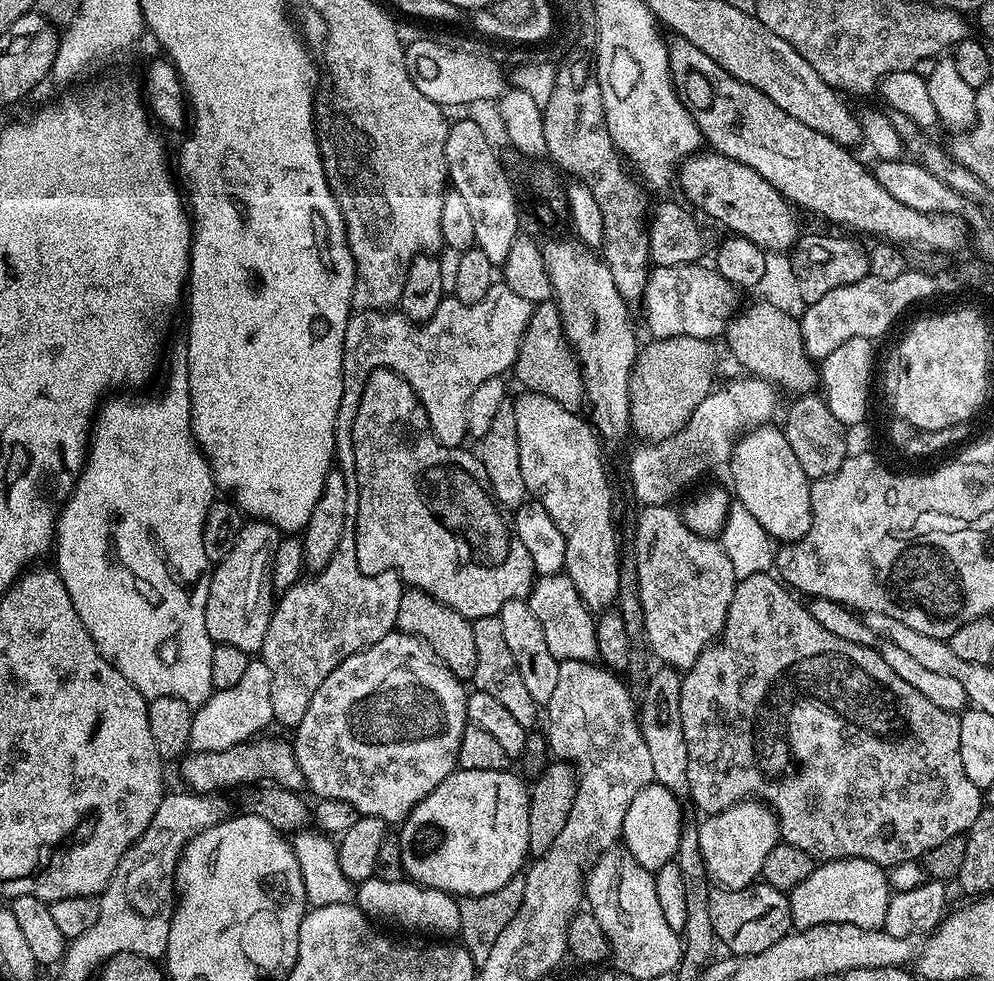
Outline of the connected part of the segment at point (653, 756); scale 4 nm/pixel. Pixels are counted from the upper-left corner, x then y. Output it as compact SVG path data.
M664 666L653 671L649 689L640 701L638 719L646 746L649 747L650 762L653 763L653 779L671 792L682 794L688 789L685 734L681 718L681 675L673 668Z

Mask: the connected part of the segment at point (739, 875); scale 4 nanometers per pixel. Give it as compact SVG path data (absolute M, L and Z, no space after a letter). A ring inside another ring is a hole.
M749 798L730 806L726 810L709 815L704 825L699 825L700 848L702 862L705 864L707 879L720 888L746 888L763 873L766 854L774 850L774 846L781 843L780 822L775 812L767 804Z

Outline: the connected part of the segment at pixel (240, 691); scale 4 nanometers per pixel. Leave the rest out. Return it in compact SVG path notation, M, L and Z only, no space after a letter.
M252 658L246 666L246 674L242 674L242 679L237 684L215 689L211 698L193 711L188 746L192 752L230 750L259 737L259 732L272 723L270 666L266 666L262 659Z

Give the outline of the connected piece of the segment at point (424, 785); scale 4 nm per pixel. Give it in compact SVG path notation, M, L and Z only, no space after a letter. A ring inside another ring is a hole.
M393 630L386 638L355 652L314 690L302 722L294 729L297 764L305 776L307 791L322 800L338 798L350 802L361 816L382 818L389 826L399 825L434 786L458 767L458 746L462 746L464 728L470 723L469 693L464 688L419 636Z

